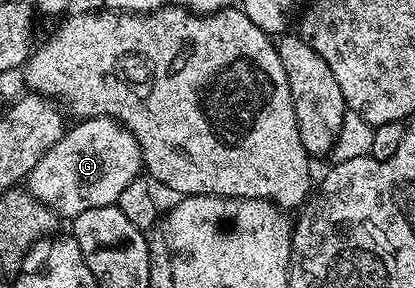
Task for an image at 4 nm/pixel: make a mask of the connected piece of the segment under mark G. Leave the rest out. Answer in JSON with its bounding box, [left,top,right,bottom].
[25,118,144,220]

